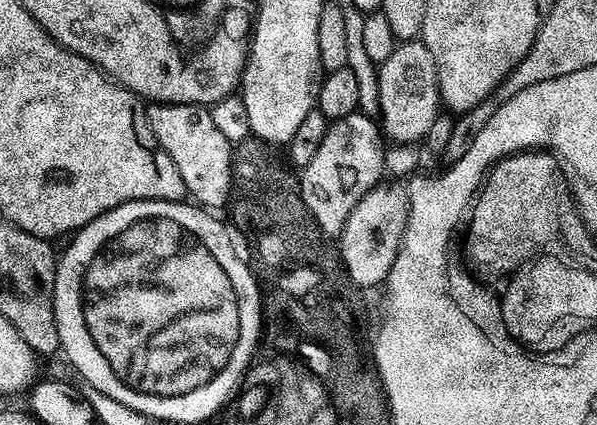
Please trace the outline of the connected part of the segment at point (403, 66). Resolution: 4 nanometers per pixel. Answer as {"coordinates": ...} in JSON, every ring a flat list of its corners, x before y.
{"coordinates":[[423,41,399,43,386,62,378,66,378,82,383,133,398,144,421,141,440,112,437,70]]}

